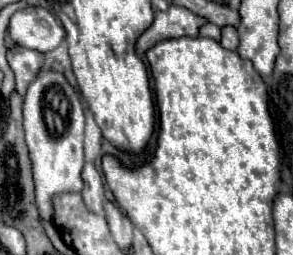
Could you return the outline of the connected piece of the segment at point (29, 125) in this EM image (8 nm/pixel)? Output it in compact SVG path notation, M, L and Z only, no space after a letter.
M41 69L37 79L29 83L23 101L23 127L25 141L29 147L35 179L35 197L39 215L51 221L51 197L57 193L71 193L83 189L83 131L85 113L75 87L65 79L63 73L53 69Z

